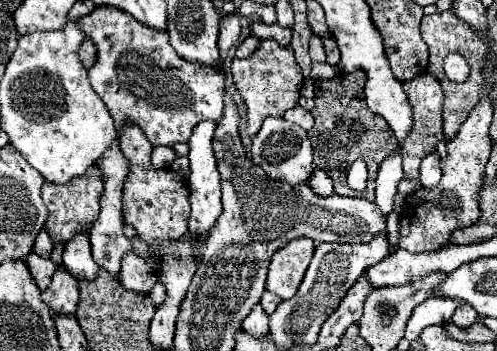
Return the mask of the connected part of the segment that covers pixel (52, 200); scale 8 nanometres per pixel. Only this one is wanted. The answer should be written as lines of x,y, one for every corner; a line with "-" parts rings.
90,166
84,176
70,180
70,184
62,184
54,188
54,184
42,186
42,198
48,206
48,222
46,230
50,232
52,240
70,240
78,230
90,228
94,216
98,216
98,196
102,194
102,180
98,176
98,166

